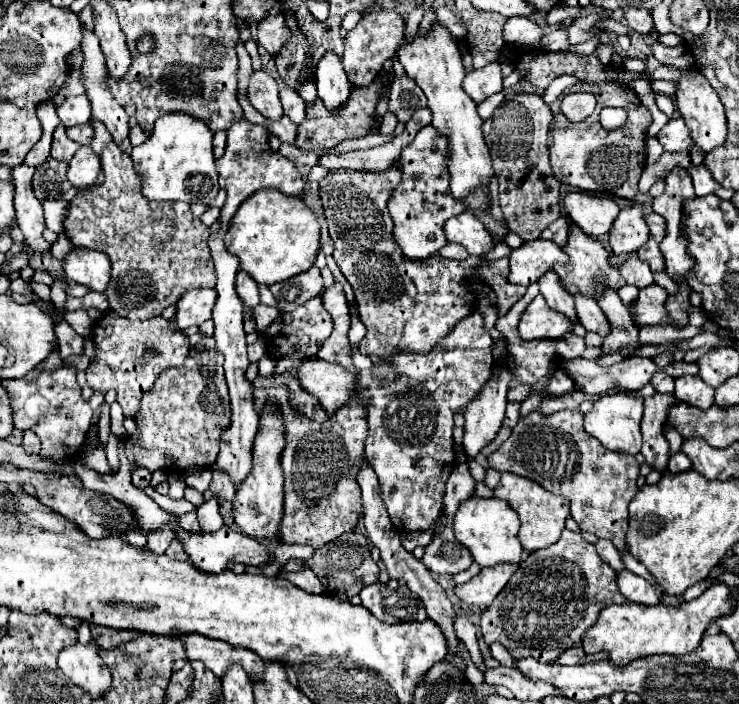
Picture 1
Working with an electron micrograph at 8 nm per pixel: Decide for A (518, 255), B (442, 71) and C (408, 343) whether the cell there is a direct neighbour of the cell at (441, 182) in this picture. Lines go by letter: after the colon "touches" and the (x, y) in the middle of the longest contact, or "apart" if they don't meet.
A: apart
B: touches (447, 166)
C: touches (392, 219)

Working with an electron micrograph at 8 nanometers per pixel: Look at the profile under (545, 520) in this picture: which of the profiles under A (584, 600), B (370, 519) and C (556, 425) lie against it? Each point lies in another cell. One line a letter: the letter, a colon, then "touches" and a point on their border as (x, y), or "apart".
A: touches (548, 545)
B: apart
C: touches (541, 487)

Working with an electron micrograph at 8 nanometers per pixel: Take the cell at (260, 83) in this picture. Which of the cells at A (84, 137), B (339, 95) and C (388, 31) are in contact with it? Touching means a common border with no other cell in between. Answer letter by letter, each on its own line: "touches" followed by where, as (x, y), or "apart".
A: apart
B: apart
C: apart

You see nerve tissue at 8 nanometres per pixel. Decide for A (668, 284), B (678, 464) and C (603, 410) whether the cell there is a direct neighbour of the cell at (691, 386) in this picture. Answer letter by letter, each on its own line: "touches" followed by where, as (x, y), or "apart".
A: apart
B: apart
C: apart

